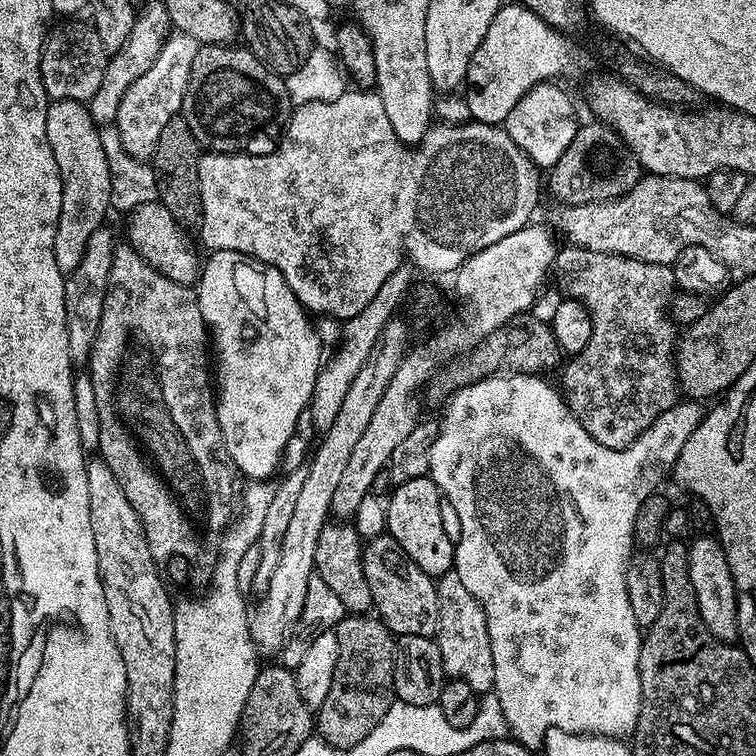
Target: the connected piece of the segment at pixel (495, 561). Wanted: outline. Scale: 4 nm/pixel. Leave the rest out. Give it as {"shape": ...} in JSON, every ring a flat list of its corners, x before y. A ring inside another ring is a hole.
{"shape":[[501,374,488,376,453,391,450,396,452,401,444,412,445,428,441,427,437,431,428,467,451,515,453,512,460,523,460,540,458,536,454,544,454,570,484,611,486,630,490,634,490,654,494,654,494,694,502,706,509,733,533,750,539,749,544,743,544,737,553,730,617,738,628,738,635,733,642,702,642,686,638,674,642,629,630,606,626,570,634,555,638,509,648,496,653,495,655,488,652,487,656,480,662,479,664,472,671,473,675,469,676,460,682,454,682,446,686,446,690,434,698,430,700,421,706,415,699,403,677,402,670,410,662,413,630,447,607,448,580,425,563,395,557,389,555,392,542,379,539,375]]}

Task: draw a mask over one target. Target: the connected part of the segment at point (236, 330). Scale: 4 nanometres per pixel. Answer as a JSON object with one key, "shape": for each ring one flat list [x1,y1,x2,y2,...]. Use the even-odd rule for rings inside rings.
{"shape":[[222,250,221,252,212,252,209,260,203,261,200,278,195,285,196,301,202,310,202,318,210,333,211,343,214,345,214,388,216,401,216,417,220,423,222,430,222,438,226,450,232,459,232,465,241,477,249,476,247,479,252,482,264,482,269,478,268,475,275,470,283,458,283,448,287,446,288,439,296,432,296,423,300,420,300,415,304,416,306,409,312,401,312,392,315,389,316,376,319,375,322,367,322,359,320,360,320,343,321,337,318,335,317,329,312,328,309,313,300,305,298,298,290,290,290,286,286,286,286,282,282,278,282,274,277,268,271,268,269,264,263,264,260,260,254,260,251,256,243,256,237,252,230,250]]}

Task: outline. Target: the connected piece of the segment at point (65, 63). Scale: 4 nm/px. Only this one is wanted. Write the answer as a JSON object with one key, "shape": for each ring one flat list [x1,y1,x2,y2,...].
{"shape":[[72,18,67,21,69,24,57,23,49,31,40,59,40,73,49,97,87,102,98,86,102,86,102,74,106,74,110,54,102,46,102,38,95,27,91,23,79,24,78,20]]}

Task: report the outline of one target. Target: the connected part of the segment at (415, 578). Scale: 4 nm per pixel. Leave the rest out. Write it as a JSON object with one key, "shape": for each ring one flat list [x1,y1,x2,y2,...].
{"shape":[[390,535,375,536,362,548,362,570,370,586,375,615,397,637,418,634,435,637,438,626,436,580,409,558]]}

